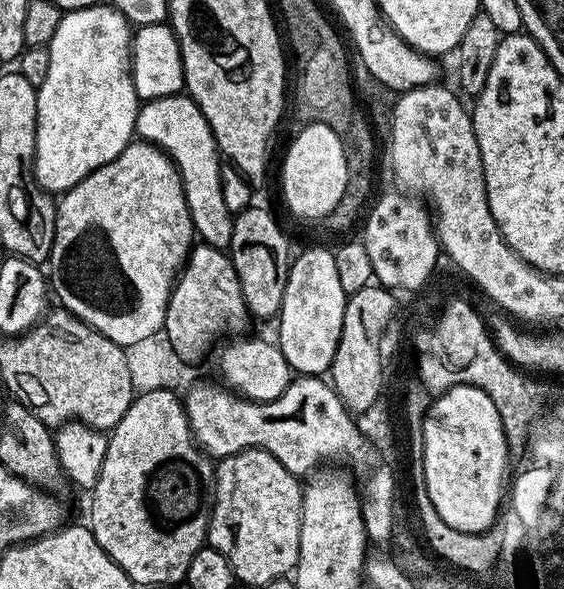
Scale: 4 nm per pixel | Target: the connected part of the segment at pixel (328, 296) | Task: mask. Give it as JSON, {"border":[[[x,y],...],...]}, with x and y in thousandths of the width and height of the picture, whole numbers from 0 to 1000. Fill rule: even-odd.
{"border":[[[550,419],[520,435],[500,525],[489,537],[489,581],[516,632],[559,640],[576,638],[583,632],[596,606],[596,586],[603,586],[603,565],[610,559],[615,506],[617,497],[610,484],[603,484],[603,470],[596,463],[596,443],[587,421]]]}

